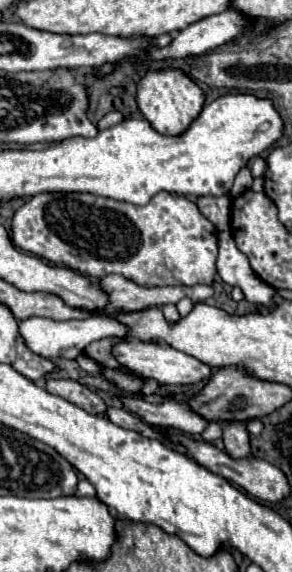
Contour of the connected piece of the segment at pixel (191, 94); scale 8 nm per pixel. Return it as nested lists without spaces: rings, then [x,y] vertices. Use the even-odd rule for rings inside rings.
[[[149,70],[137,82],[137,106],[143,116],[151,122],[151,126],[161,134],[181,134],[181,130],[187,130],[189,122],[193,122],[203,110],[203,104],[205,96],[201,88],[183,70]]]

